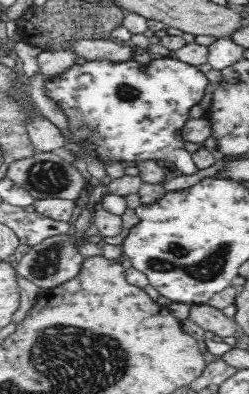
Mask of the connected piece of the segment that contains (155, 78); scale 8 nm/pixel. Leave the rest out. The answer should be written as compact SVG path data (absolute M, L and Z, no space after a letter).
M130 56L126 62L115 63L111 61L83 61L79 60L77 63L73 64L65 73L60 76L50 76L46 77L45 89L47 90L47 95L54 99L59 107L65 112L69 119L69 127L73 132L73 137L71 141L67 141L69 151L72 153L77 153L77 155L83 155L83 149L81 148L81 141L86 139L92 145L92 149L97 151L97 155L103 159L103 161L139 161L139 159L153 159L159 162L167 159L169 163L176 165L184 175L193 175L199 171L195 162L191 159L191 154L185 149L183 149L183 140L177 136L177 131L183 127L183 123L189 119L189 110L191 110L195 105L198 105L204 98L205 91L207 91L207 76L198 66L189 65L188 63L179 61L173 57L153 57L152 61L148 64L146 69L141 69L139 63Z

